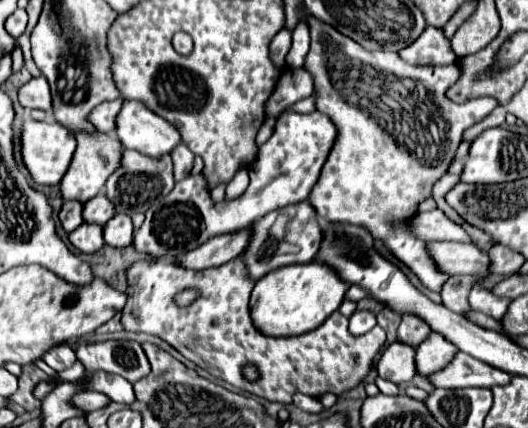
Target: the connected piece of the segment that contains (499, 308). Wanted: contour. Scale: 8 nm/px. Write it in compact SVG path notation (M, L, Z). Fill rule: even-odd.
M474 283L474 287L470 289L470 295L468 295L468 301L474 311L482 311L498 321L506 313L506 307L512 303L512 299L502 299L502 297L494 295L490 289L484 289L480 283Z

